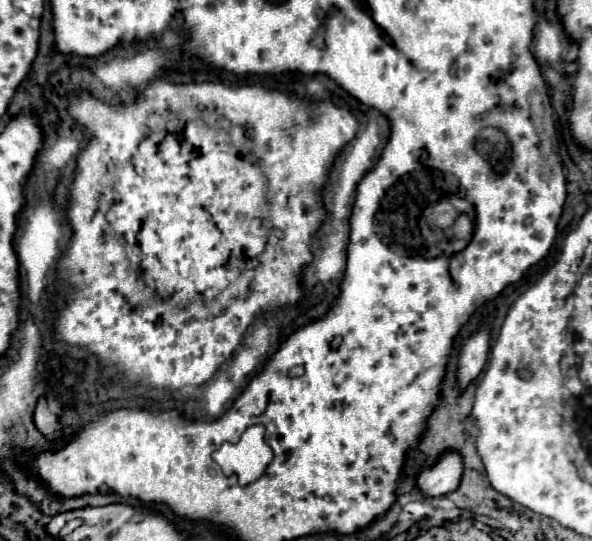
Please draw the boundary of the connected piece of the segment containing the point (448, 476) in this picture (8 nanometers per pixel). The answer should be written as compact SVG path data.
M443 451L437 461L425 467L415 481L423 497L443 497L457 491L463 477L463 459L459 451Z

